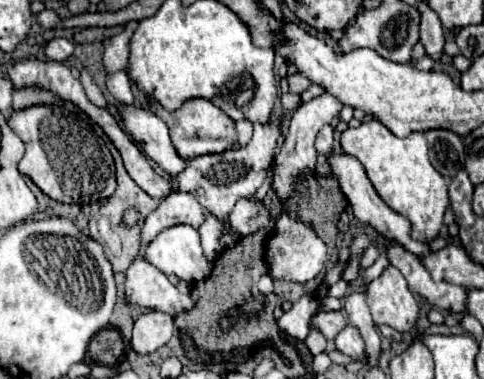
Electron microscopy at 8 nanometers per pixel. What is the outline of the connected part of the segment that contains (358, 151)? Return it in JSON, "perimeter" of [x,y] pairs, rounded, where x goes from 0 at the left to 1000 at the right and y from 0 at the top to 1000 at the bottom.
{"perimeter":[[[769,311],[748,322],[740,338],[707,348],[707,391],[715,406],[744,422],[756,459],[777,496],[781,517],[822,565],[839,570],[851,591],[851,628],[864,639],[893,639],[909,602],[926,528],[926,480],[897,449],[884,417],[884,380],[872,348],[851,348],[839,364],[814,359],[785,317]]]}

